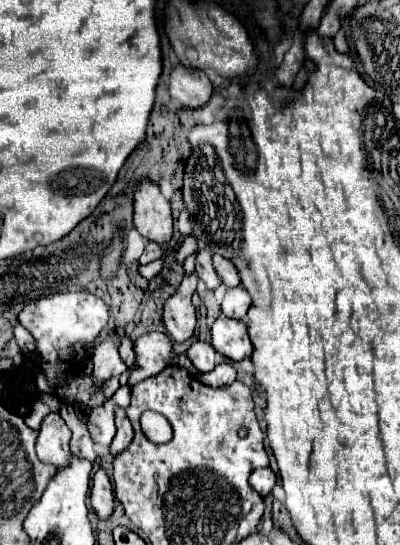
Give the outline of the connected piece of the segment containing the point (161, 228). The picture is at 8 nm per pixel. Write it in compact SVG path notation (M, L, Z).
M143 180L141 188L135 192L135 216L137 232L161 246L167 246L173 236L171 206L163 198L157 184Z

